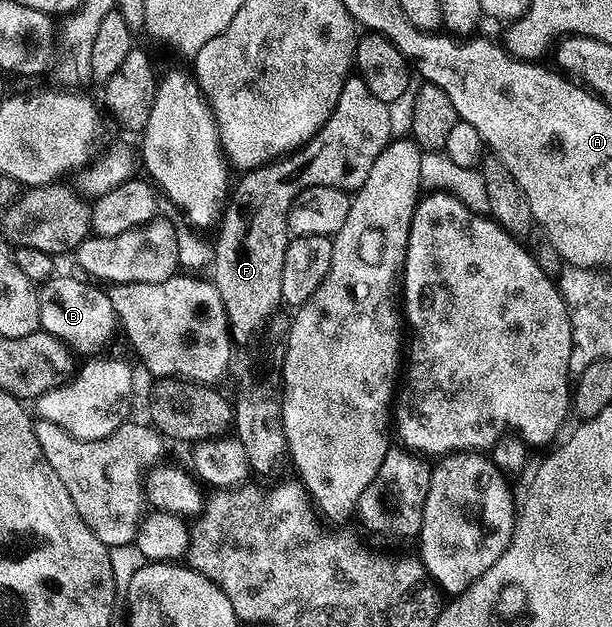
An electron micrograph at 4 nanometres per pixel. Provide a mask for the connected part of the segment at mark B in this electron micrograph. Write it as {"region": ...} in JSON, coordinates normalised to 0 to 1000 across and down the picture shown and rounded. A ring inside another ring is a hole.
{"region":[[[95,435],[60,459],[62,518],[67,526],[108,549],[116,561],[129,568],[134,565],[134,569],[154,569],[165,561],[160,558],[172,550],[180,526],[193,522],[193,502],[183,493],[178,469],[165,456],[134,445]]]}

